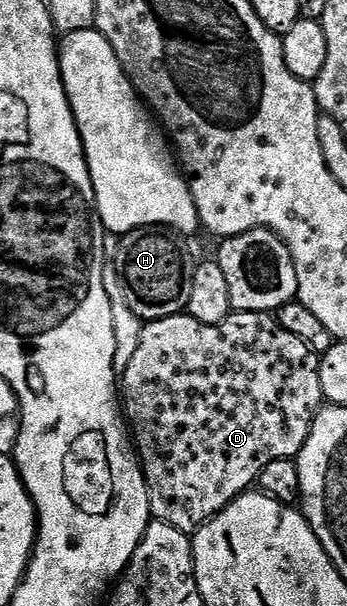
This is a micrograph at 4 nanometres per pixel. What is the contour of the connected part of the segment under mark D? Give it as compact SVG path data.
M238 311L230 313L222 323L203 325L203 321L195 321L195 317L182 313L162 319L150 319L142 326L139 349L135 349L131 365L127 365L124 375L120 376L119 395L123 400L123 414L135 444L137 458L141 461L141 471L145 474L150 516L156 522L175 525L175 529L179 529L184 535L192 536L228 503L234 503L240 495L246 494L256 484L259 473L263 473L265 466L271 465L271 461L296 459L311 433L311 425L318 411L323 406L321 361L308 345L299 341L299 337L287 333L287 329L283 329L283 325L279 325L272 314L263 311Z

